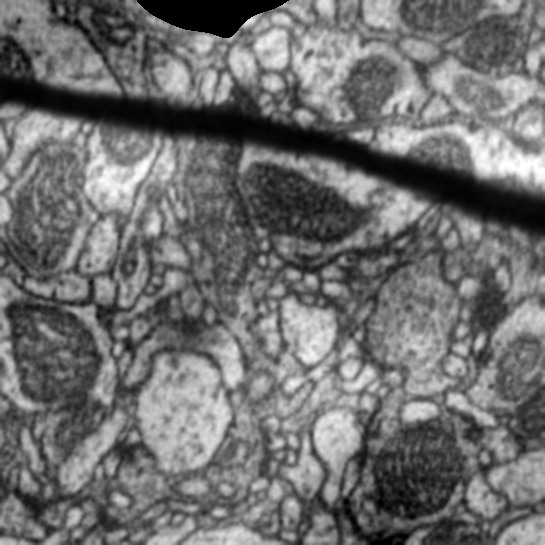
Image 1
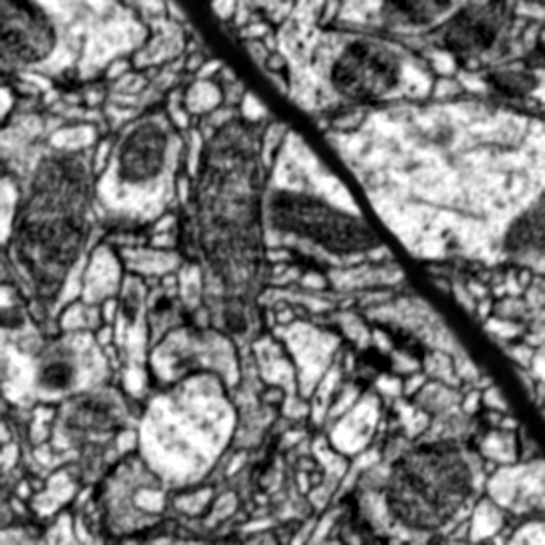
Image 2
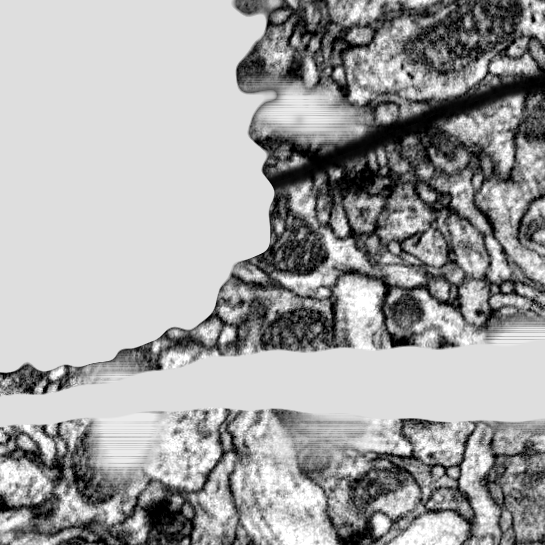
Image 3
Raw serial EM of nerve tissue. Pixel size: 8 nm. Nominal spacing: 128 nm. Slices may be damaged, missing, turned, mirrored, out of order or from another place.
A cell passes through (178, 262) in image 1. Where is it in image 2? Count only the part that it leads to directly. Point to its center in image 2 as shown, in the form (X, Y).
(148, 262)

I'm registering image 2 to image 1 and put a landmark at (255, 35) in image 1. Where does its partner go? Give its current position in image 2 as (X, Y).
(237, 25)

